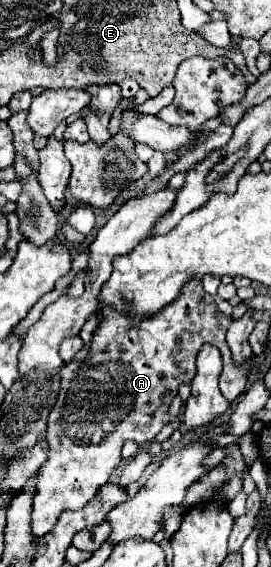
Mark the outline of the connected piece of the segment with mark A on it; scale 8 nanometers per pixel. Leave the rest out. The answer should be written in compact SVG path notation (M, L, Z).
M198 278L186 282L180 296L168 306L164 306L164 310L158 310L136 326L132 326L126 314L118 312L114 306L104 304L100 308L100 314L102 320L94 330L88 358L84 362L72 360L60 368L60 392L56 396L56 406L52 408L46 430L48 460L44 462L44 466L40 466L38 482L34 486L30 524L34 538L42 538L44 534L48 534L64 510L80 510L86 506L88 500L96 496L98 488L108 482L112 470L120 464L122 446L126 440L134 440L136 444L150 442L162 430L162 426L170 422L168 406L178 396L180 384L190 384L196 376L196 356L202 344L214 344L222 354L224 366L220 372L220 390L230 402L234 402L244 392L248 374L252 370L252 362L248 366L244 364L242 368L236 368L232 364L230 350L226 344L226 330L232 318L224 316L216 308L214 298L204 292L202 282Z

